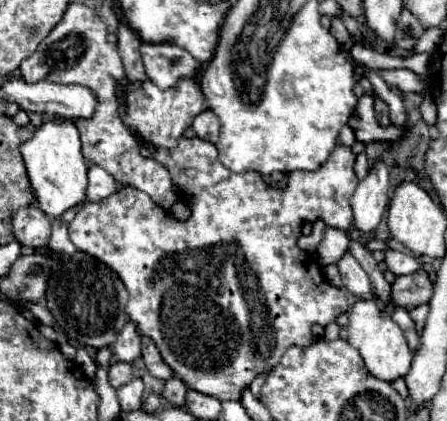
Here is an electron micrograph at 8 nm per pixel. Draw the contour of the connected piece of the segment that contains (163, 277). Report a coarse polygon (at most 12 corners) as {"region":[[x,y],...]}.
{"region":[[182,136],[176,220],[70,222],[190,390],[240,400],[348,310],[296,240],[350,228],[356,156],[286,190]]}

